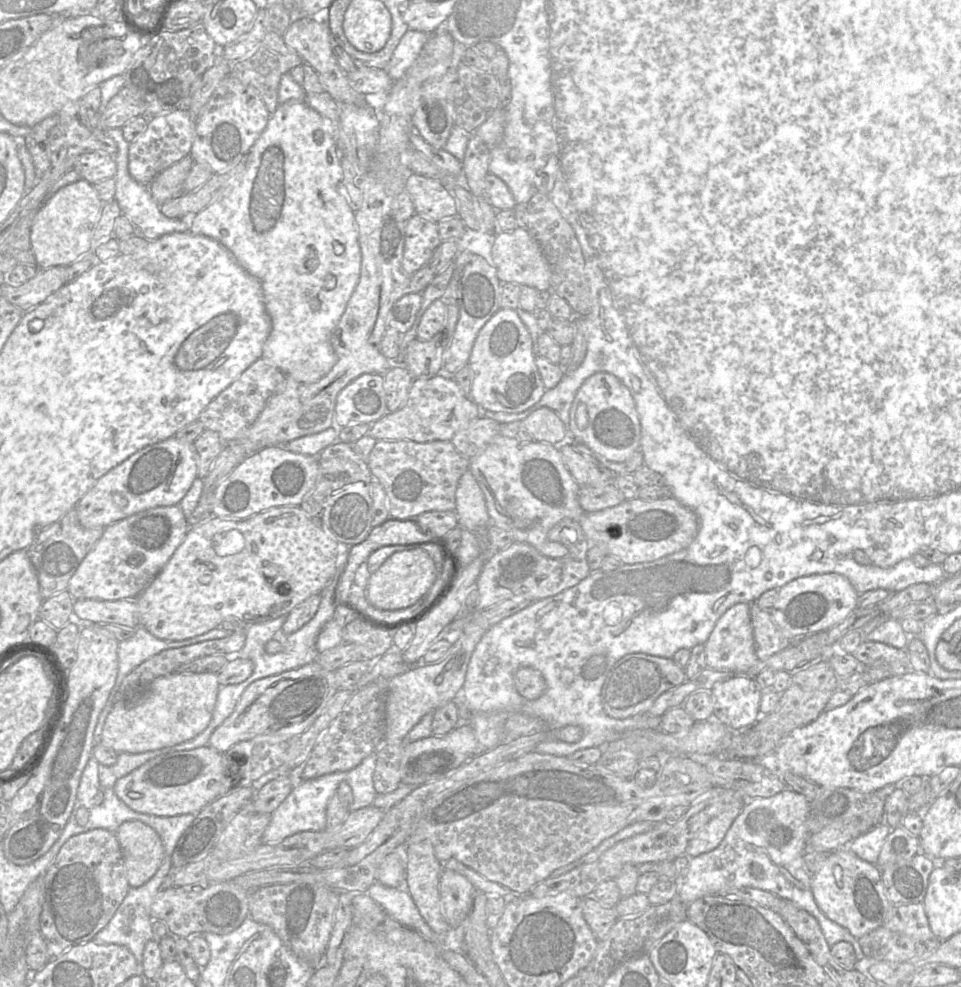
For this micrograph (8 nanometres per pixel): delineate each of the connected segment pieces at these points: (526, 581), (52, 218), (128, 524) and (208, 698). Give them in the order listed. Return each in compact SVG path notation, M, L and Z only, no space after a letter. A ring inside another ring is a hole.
M578 519L561 520L549 531L548 538L566 545L569 548L568 555L561 558L547 557L532 545L516 541L505 549L493 550L476 582L479 601L473 610L484 610L514 597L536 601L554 596L575 586L591 573L587 561L590 544Z
M84 179L60 188L45 200L36 212L30 231L31 247L38 268L69 266L92 251L93 233L103 204L94 186Z
M179 505L158 506L133 514L104 528L102 537L82 560L68 583L74 600L136 599L184 541L190 526Z
M173 673L154 679L133 703L115 701L101 735L101 744L117 753L139 754L190 740L209 724L219 690L216 673Z

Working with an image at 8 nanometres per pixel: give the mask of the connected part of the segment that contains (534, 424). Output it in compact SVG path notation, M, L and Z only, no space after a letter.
M541 407L526 419L518 421L518 429L526 429L534 440L552 445L563 444L571 437L558 414L548 407Z

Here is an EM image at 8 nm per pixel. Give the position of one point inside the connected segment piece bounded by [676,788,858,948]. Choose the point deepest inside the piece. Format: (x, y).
(745, 858)

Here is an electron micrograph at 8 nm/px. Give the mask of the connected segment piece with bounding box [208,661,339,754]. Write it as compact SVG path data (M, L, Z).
M316 661L281 674L256 680L243 691L231 715L213 731L208 746L223 754L234 744L250 740L257 735L272 735L281 740L296 738L312 725L338 690L334 671L326 670Z

